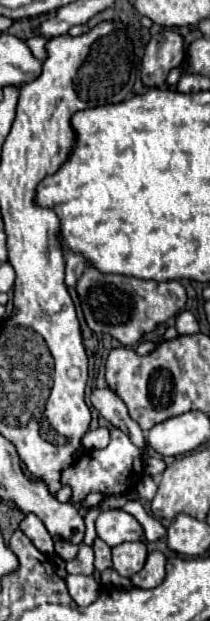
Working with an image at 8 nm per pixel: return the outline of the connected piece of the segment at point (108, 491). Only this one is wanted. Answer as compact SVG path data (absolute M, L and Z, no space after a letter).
M109 427L111 441L105 449L85 451L73 465L65 467L61 473L61 485L69 485L73 495L69 503L81 503L89 493L101 493L105 497L109 495L125 495L129 493L143 475L143 461L139 447L131 443L131 439L117 427Z

